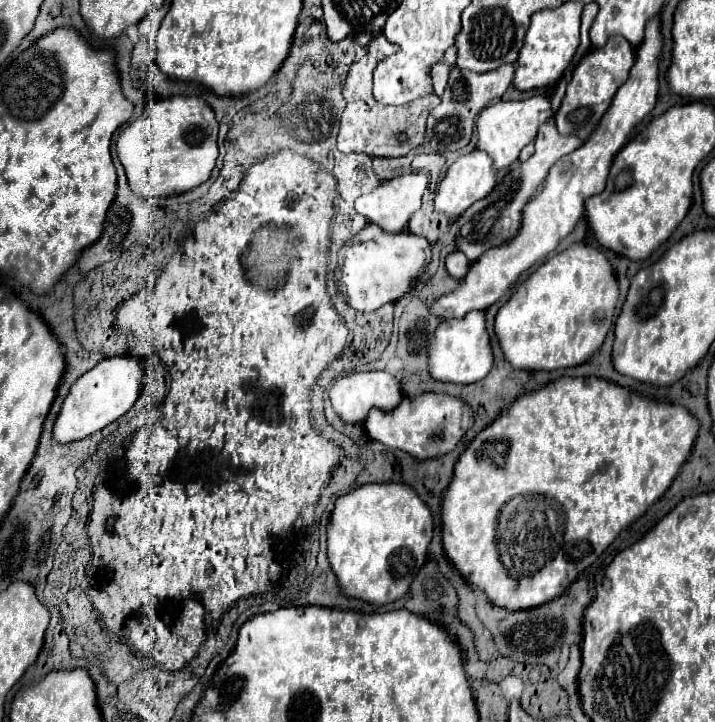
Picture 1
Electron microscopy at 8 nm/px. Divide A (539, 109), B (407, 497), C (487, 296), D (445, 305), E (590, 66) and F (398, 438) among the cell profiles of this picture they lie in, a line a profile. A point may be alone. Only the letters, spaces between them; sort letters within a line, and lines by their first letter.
A
B
C D
E
F

